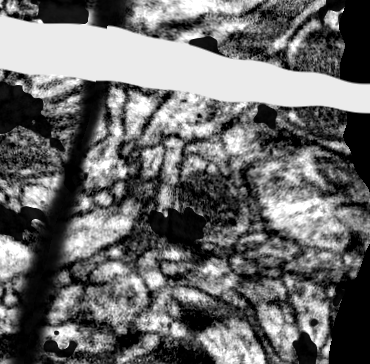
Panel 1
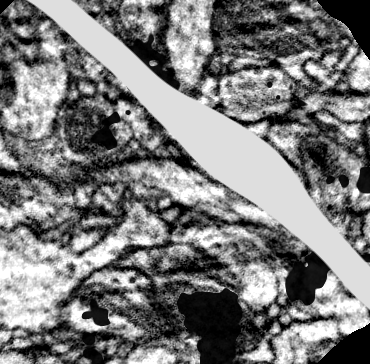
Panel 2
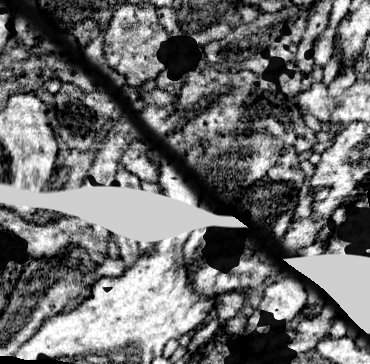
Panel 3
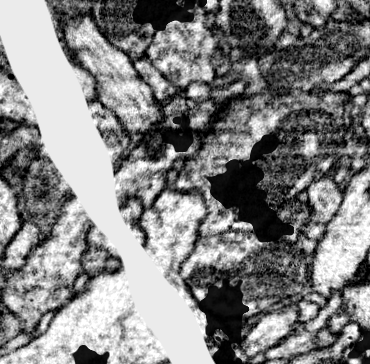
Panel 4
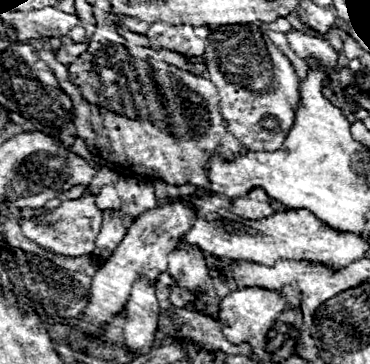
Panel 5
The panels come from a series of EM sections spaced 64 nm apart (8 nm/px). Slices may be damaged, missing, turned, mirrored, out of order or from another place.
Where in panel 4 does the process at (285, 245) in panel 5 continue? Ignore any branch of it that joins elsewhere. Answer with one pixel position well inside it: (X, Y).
(45, 284)

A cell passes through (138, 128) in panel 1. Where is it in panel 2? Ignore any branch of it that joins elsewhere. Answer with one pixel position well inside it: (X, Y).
(81, 239)

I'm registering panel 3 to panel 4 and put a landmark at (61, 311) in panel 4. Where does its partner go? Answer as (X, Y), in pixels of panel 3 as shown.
(97, 283)

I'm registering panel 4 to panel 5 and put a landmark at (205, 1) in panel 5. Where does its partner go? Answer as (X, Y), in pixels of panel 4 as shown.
(340, 255)

